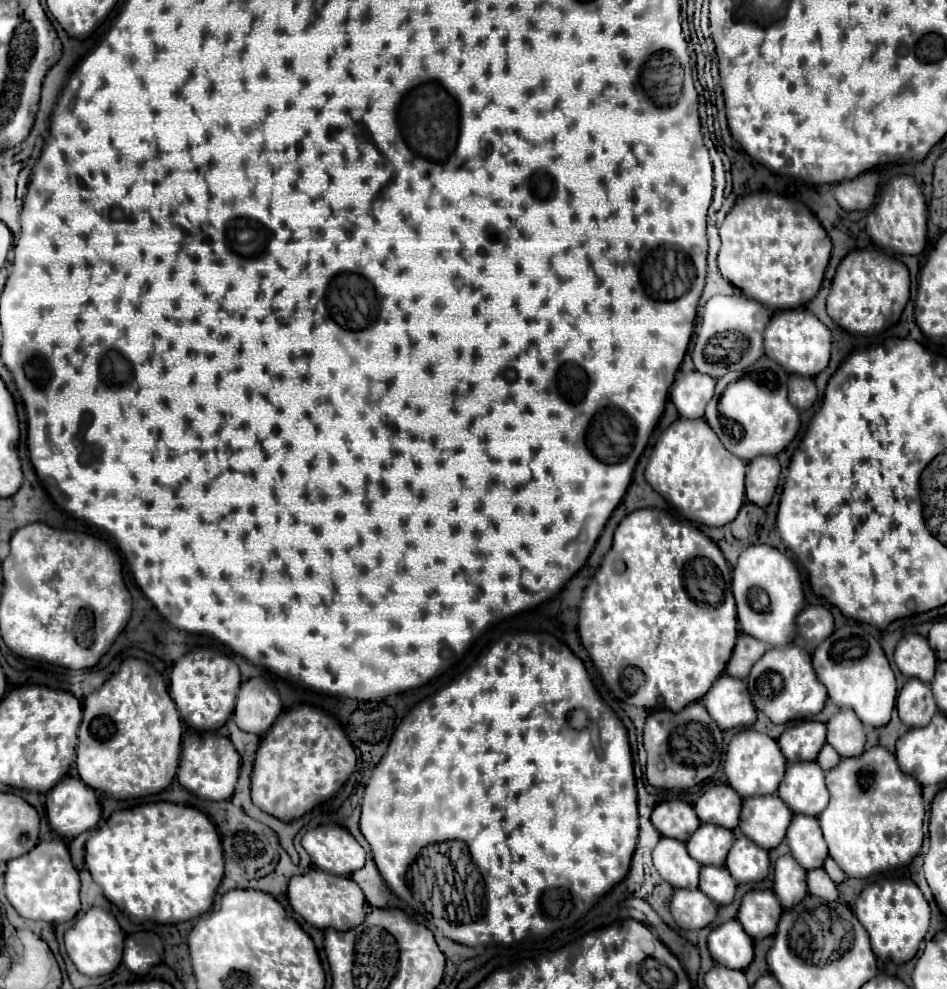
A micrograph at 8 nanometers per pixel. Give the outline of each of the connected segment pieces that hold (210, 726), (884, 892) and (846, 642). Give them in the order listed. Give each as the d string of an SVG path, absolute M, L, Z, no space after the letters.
M196 648L186 652L170 672L170 696L178 706L182 720L202 732L214 732L226 724L234 712L240 688L240 670L232 658L212 648Z
M912 880L868 884L856 898L854 914L866 928L874 954L884 962L890 960L894 964L904 964L916 956L918 946L926 936L930 924L930 906L922 890Z
M842 626L812 654L812 666L818 680L826 686L828 698L840 708L852 708L866 726L886 726L896 704L896 678L878 640L862 626Z

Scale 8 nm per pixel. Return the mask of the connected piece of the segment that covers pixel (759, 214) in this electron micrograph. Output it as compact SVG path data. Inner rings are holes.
M754 192L740 198L726 220L720 226L722 248L718 252L718 268L722 276L742 290L744 296L754 298L776 310L802 308L806 306L822 286L824 270L830 260L832 242L822 228L822 224L812 216L812 212L797 199L788 198L772 192Z

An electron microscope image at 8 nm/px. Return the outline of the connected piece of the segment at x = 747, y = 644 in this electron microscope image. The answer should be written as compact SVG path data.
M740 634L734 646L734 654L726 666L726 674L734 676L734 678L746 678L746 674L750 674L750 668L754 666L754 662L766 652L766 644L748 636L748 634Z

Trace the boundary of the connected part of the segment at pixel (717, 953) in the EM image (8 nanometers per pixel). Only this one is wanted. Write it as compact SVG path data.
M728 920L720 926L716 926L710 936L708 936L708 950L714 958L714 962L734 968L734 970L744 970L754 958L752 950L752 938L738 926L738 920Z

